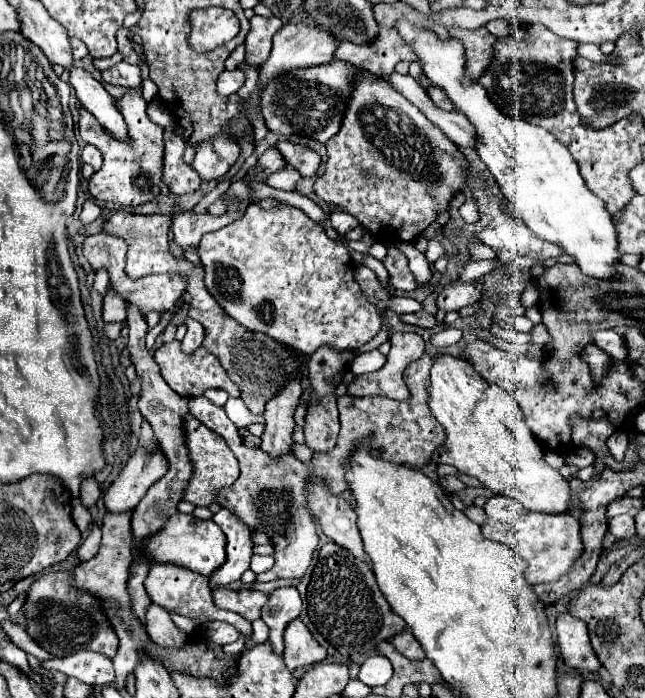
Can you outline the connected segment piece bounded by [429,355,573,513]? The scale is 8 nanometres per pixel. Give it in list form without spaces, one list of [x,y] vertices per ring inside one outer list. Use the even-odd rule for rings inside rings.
[[[439,355],[439,357],[435,357],[435,365],[431,369],[429,395],[431,395],[429,397],[431,413],[445,427],[445,433],[447,433],[445,445],[433,453],[431,461],[453,465],[461,473],[479,479],[493,493],[507,495],[531,511],[541,511],[541,513],[567,513],[567,511],[571,511],[573,497],[571,497],[571,489],[569,489],[567,479],[557,469],[553,469],[551,465],[545,463],[545,459],[543,459],[545,451],[539,445],[539,441],[533,437],[531,429],[527,427],[519,403],[503,387],[487,383],[463,359],[455,359],[451,355]]]

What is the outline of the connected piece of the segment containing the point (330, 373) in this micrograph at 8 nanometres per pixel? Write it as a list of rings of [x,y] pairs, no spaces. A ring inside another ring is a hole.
[[[323,345],[319,347],[307,361],[307,375],[313,387],[311,399],[309,399],[309,413],[307,413],[307,423],[305,423],[305,445],[313,451],[331,451],[335,447],[337,435],[339,435],[339,411],[337,411],[337,403],[335,403],[335,389],[337,385],[343,381],[345,373],[349,371],[353,359],[357,357],[357,353],[353,353],[351,349],[333,349],[331,345]]]

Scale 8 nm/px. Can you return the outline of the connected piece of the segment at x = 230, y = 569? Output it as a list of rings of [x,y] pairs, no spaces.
[[[221,509],[213,515],[215,523],[221,525],[227,535],[227,561],[211,575],[211,587],[227,587],[241,579],[249,569],[253,555],[253,527],[243,523],[231,509]]]

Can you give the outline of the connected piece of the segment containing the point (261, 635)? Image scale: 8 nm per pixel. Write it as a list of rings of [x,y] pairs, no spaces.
[[[263,619],[253,621],[253,643],[251,643],[251,645],[247,645],[247,649],[243,649],[241,653],[245,653],[245,651],[253,649],[253,647],[255,647],[255,645],[259,645],[259,643],[265,643],[265,641],[267,641],[267,637],[269,637],[269,629],[267,629],[265,621],[263,621]]]

